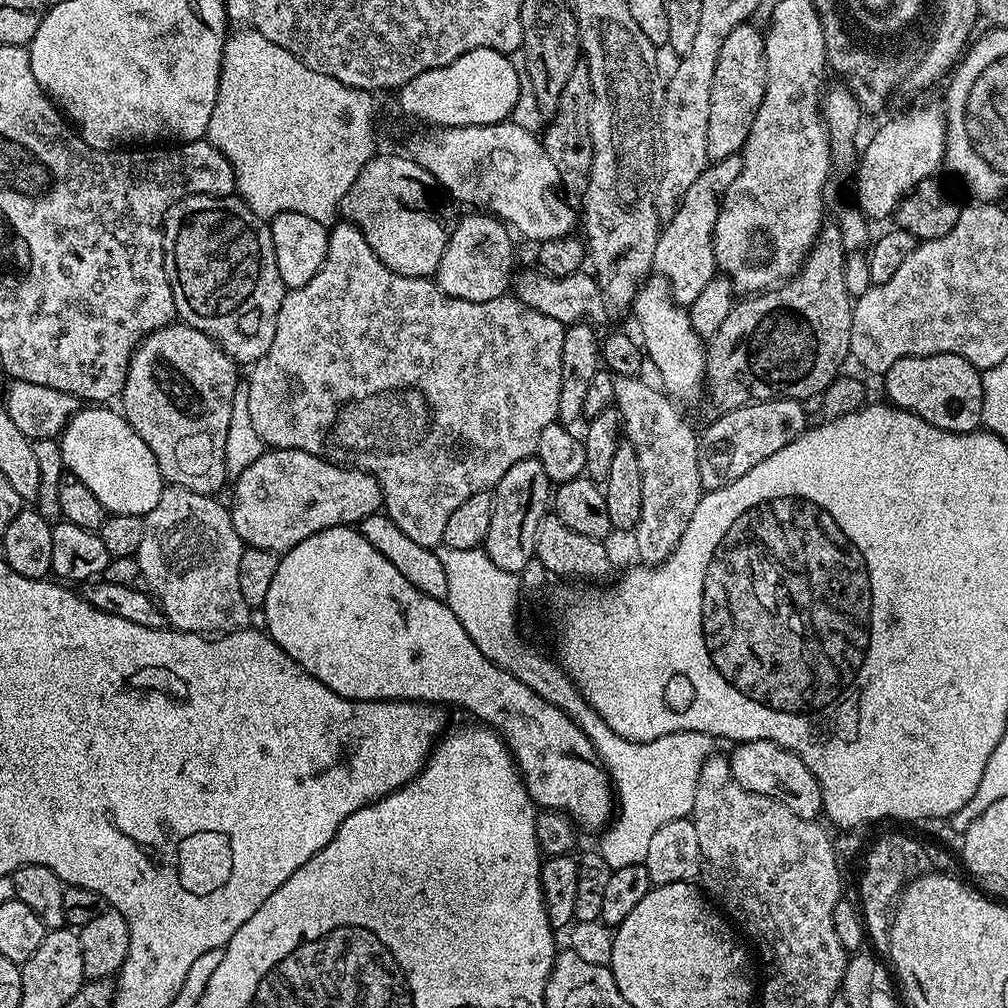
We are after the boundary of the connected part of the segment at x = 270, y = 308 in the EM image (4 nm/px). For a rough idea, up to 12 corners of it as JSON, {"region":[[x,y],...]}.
{"region":[[243,200],[164,217],[177,317],[240,366],[270,350],[285,286]]}

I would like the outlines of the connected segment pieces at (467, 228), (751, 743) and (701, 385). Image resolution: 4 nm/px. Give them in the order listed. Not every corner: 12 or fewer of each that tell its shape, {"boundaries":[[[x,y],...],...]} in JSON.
{"boundaries":[[[491,214],[455,221],[434,273],[448,296],[513,287],[513,233]],[[769,740],[737,743],[734,782],[788,805],[798,818],[824,811],[806,762]],[[644,280],[630,312],[663,391],[701,399],[706,344],[668,281]]]}

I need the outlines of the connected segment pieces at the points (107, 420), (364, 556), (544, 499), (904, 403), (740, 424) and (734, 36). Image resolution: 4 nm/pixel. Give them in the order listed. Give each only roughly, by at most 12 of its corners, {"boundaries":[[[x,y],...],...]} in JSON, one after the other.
{"boundaries":[[[86,406],[60,435],[67,471],[111,515],[166,487],[123,413]],[[355,527],[277,562],[272,641],[347,700],[473,712],[537,809],[613,819],[590,738]],[[537,458],[492,492],[482,545],[517,574],[535,557],[553,485]],[[958,354],[898,358],[887,403],[947,432],[982,421],[982,372]],[[757,400],[699,437],[710,492],[778,454],[806,427],[799,400]],[[740,24],[718,50],[706,150],[743,149],[766,94],[764,32]]]}

